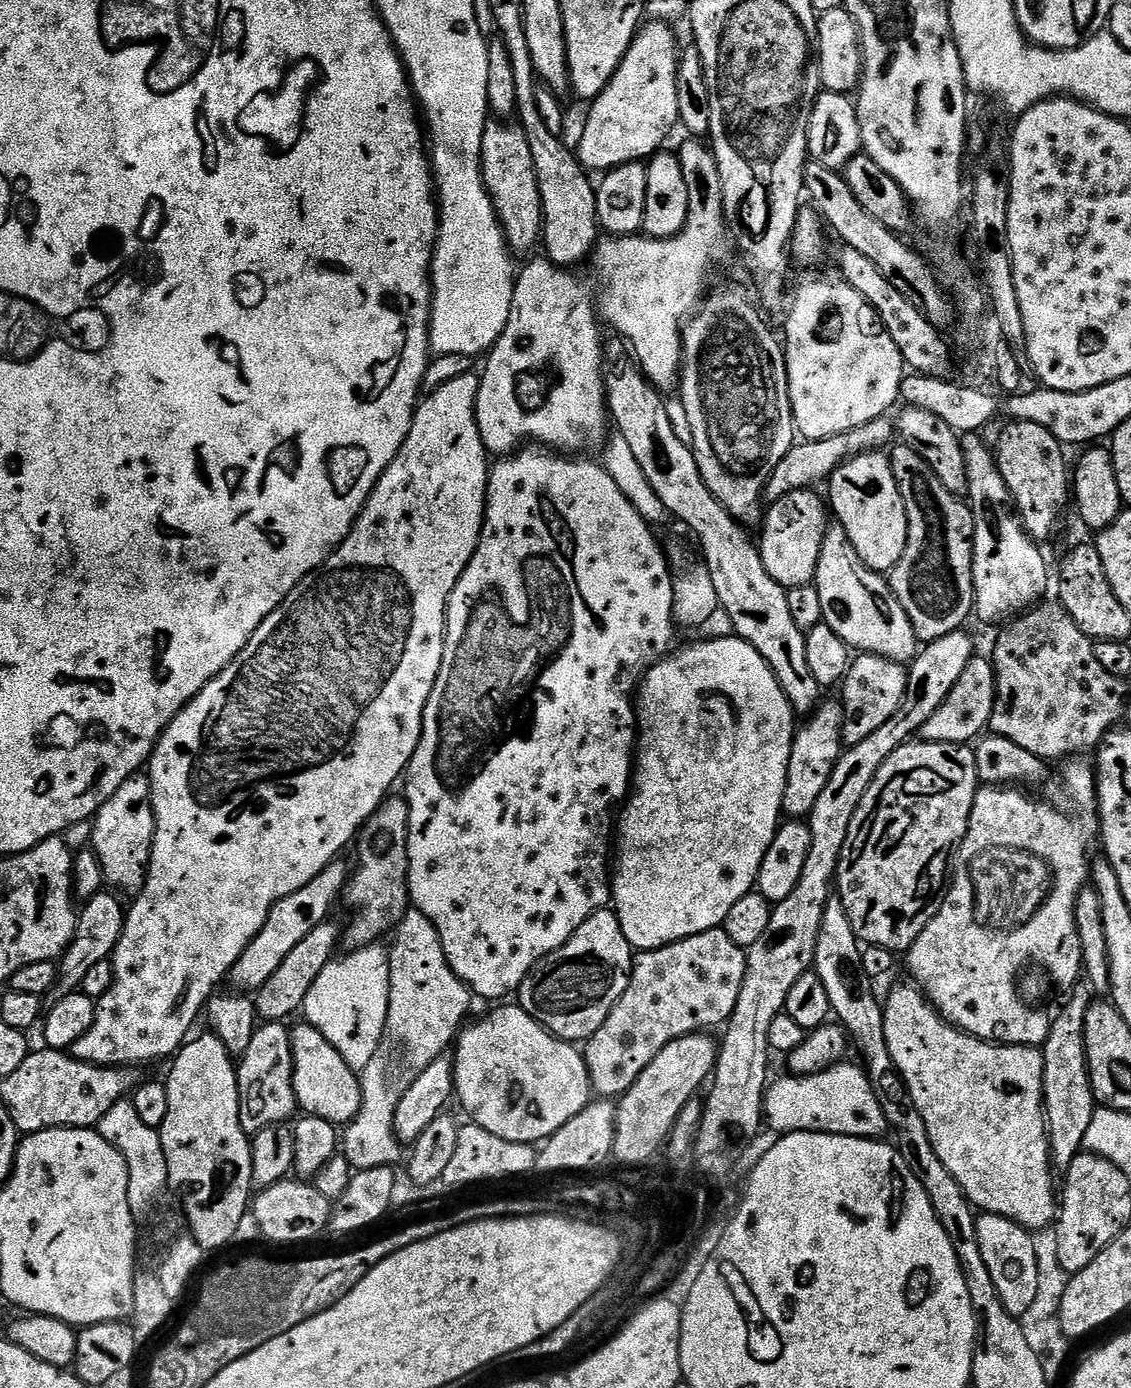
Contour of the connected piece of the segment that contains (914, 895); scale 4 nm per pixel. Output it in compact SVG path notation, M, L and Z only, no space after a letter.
M920 740L904 744L898 750L894 750L894 754L890 754L890 758L886 758L886 762L882 766L882 770L878 770L874 782L870 782L870 790L866 790L866 794L854 814L854 822L850 822L850 834L846 834L846 846L842 846L834 881L842 906L846 906L850 926L861 945L882 947L893 954L904 954L911 948L912 943L918 938L918 934L922 934L922 930L926 930L930 918L934 918L934 914L938 914L940 904L944 900L946 885L950 880L950 865L953 863L954 853L959 849L960 843L964 841L965 834L968 833L968 819L972 813L977 791L976 754L969 745L939 744L929 740Z

